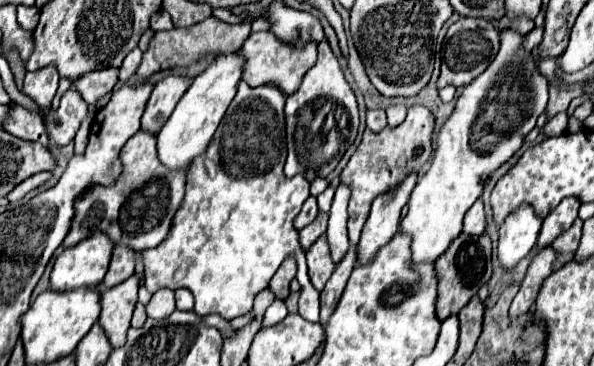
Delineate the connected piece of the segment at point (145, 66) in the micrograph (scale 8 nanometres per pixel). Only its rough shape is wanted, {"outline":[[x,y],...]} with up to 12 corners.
{"outline":[[214,16],[156,32],[136,76],[232,54],[248,22]]}

